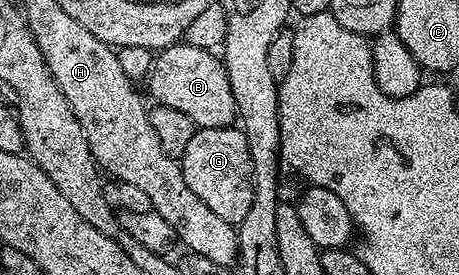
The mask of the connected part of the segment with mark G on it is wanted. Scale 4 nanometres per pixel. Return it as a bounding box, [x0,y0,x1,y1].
[181,126,253,224]

